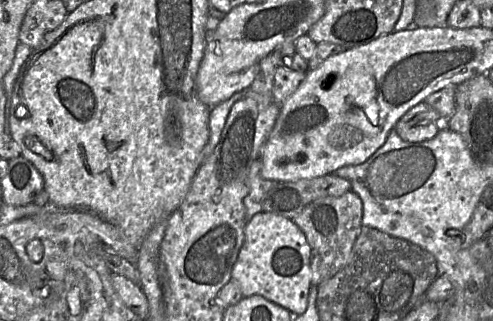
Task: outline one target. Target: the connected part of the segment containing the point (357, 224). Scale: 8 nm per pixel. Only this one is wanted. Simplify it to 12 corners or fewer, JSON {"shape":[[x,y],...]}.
{"shape":[[350,190],[292,219],[311,249],[311,286],[347,264],[363,226]]}

